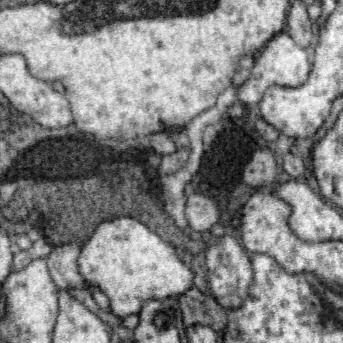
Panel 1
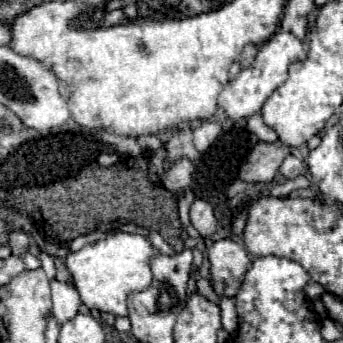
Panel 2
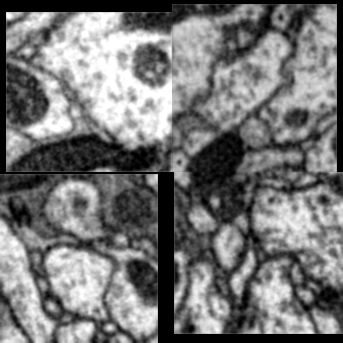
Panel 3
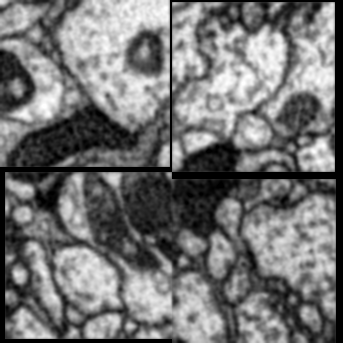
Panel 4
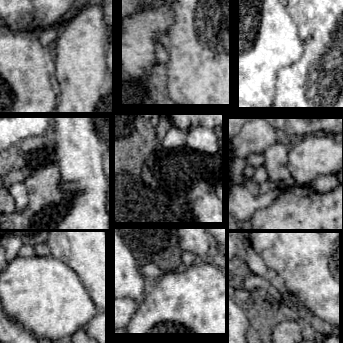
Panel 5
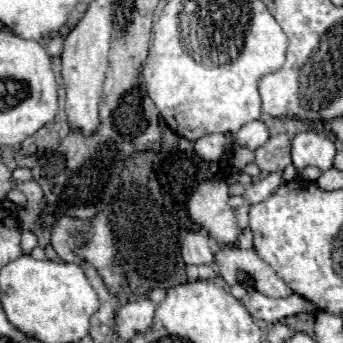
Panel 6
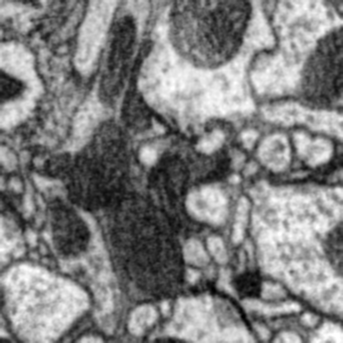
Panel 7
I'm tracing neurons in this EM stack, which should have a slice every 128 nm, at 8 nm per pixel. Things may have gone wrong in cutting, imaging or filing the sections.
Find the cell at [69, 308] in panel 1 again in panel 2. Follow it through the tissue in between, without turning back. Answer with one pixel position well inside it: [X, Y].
[82, 338]

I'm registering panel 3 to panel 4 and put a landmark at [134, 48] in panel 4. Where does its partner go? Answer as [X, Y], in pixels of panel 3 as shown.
[142, 64]

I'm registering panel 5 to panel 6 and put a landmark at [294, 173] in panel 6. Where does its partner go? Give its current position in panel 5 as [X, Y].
[293, 177]

